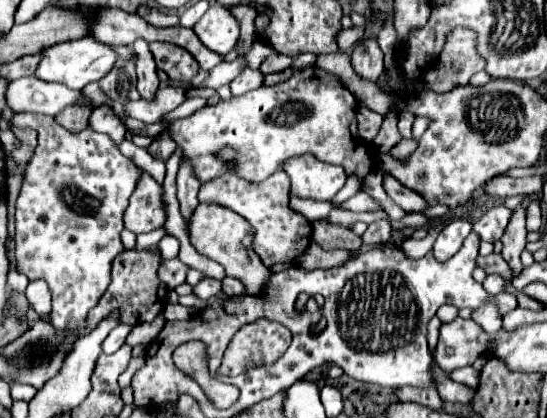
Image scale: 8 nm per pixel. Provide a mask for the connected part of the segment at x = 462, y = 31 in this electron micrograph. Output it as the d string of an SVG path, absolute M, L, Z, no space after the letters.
M455 27L443 45L443 51L439 55L439 65L429 67L425 71L425 81L429 81L433 85L435 93L445 93L449 89L453 89L455 85L467 85L469 79L485 69L485 61L483 57L477 53L477 33L473 29L465 29L465 27Z

